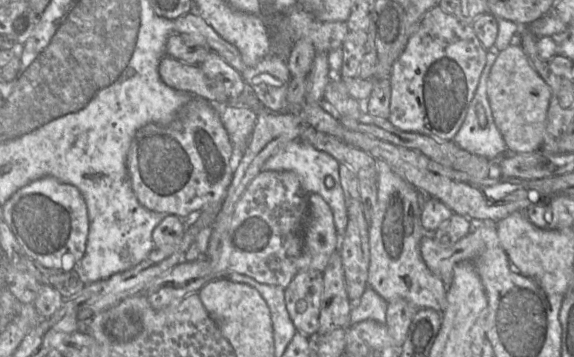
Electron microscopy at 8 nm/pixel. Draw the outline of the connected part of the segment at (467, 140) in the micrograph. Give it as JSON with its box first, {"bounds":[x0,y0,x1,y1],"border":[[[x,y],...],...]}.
{"bounds":[452,48,513,159],"border":[[[496,48],[487,49],[486,65],[480,76],[475,96],[470,103],[469,109],[467,111],[462,126],[460,127],[459,131],[452,140],[460,149],[464,149],[468,153],[481,157],[486,157],[488,159],[496,159],[497,157],[503,154],[509,157],[513,154],[508,153],[508,149],[504,141],[504,138],[495,124],[487,95],[487,78],[497,58],[497,54],[498,51]]]}

